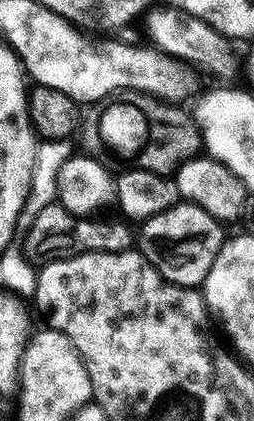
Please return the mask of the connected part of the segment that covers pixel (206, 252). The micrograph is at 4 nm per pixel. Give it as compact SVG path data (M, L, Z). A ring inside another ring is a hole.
M180 200L179 204L147 218L138 226L137 249L165 280L172 281L174 285L199 287L209 275L209 267L213 267L213 259L217 259L217 255L221 251L225 240L223 229L225 229L224 222L213 219L213 215L209 215L209 211L197 207L189 201Z

